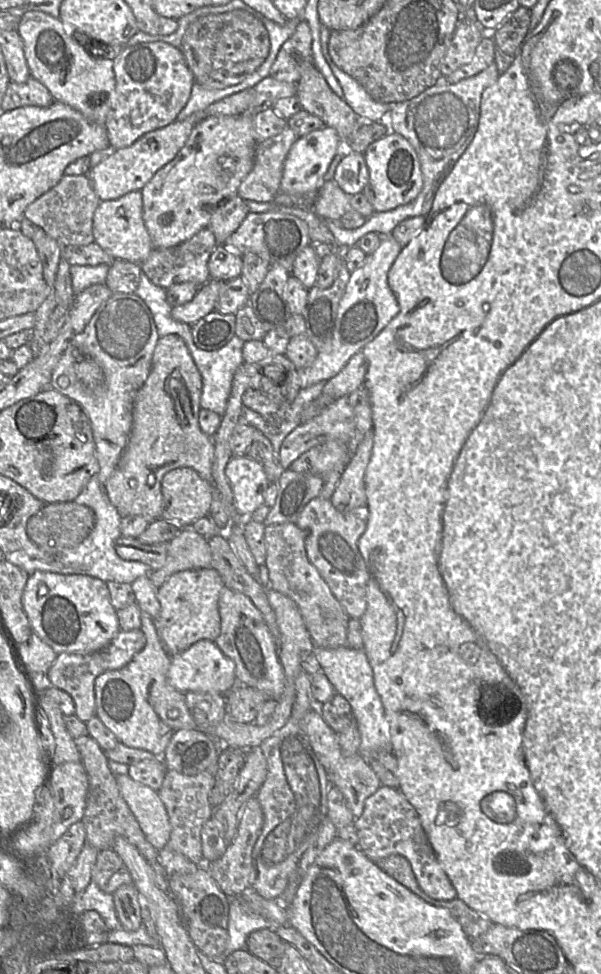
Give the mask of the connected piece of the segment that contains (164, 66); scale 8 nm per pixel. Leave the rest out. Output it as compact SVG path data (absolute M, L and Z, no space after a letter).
M168 43L127 44L114 58L116 104L106 117L111 150L132 145L144 134L173 123L186 106L194 84L182 51Z

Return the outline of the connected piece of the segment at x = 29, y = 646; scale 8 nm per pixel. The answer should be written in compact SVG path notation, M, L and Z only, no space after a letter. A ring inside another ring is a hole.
M33 630L27 640L19 643L19 650L24 663L33 674L47 674L58 655Z

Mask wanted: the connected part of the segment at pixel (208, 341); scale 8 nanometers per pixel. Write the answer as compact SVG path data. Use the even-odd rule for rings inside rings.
M215 310L191 325L191 330L199 348L213 351L222 348L234 337L235 326L235 314Z

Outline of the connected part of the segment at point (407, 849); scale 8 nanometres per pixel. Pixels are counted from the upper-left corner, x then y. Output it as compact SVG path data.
M381 784L365 802L362 815L353 822L358 834L358 847L372 861L391 855L405 857L421 890L428 896L451 900L457 892L440 865L435 851L422 827L416 809L398 788Z

